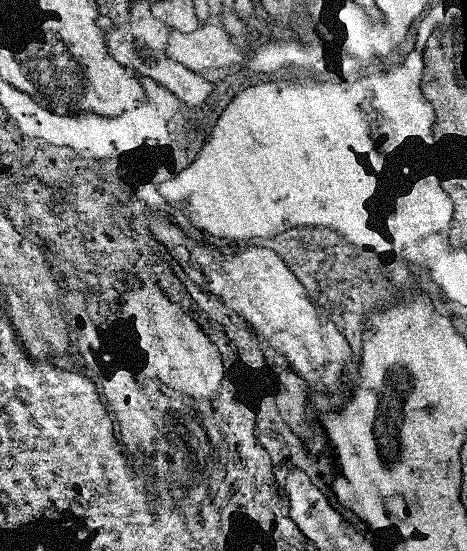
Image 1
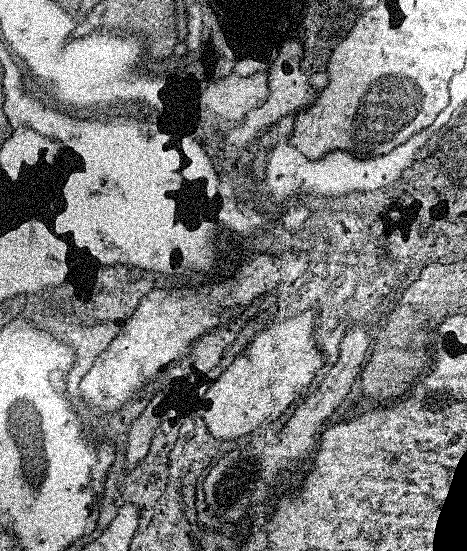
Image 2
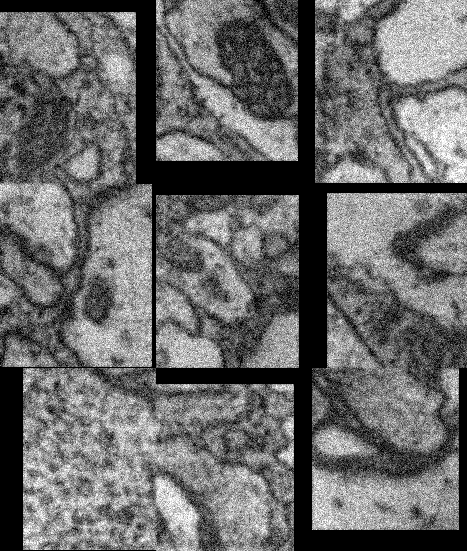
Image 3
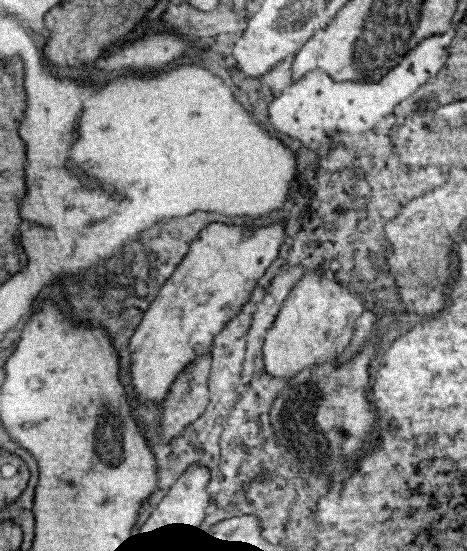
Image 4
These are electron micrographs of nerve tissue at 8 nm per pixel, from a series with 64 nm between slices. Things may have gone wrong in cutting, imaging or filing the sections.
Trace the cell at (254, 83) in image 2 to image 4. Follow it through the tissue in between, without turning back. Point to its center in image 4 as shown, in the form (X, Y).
(181, 19)

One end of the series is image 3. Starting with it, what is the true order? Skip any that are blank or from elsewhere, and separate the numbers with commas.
3, 4, 1, 2

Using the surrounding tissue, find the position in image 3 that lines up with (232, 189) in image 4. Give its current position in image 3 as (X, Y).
(434, 49)

